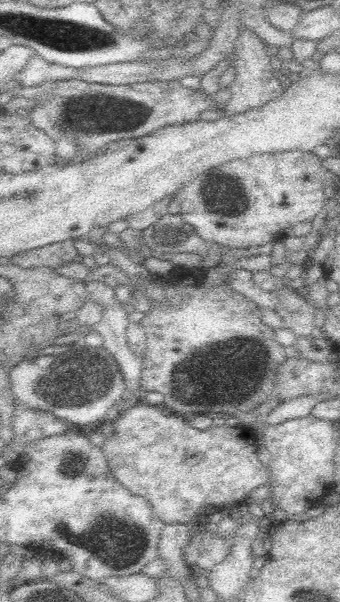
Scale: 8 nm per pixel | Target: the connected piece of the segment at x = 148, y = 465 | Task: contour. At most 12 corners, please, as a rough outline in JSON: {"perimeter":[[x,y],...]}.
{"perimeter":[[143,400],[113,422],[113,476],[165,524],[267,484],[259,431],[197,430]]}

